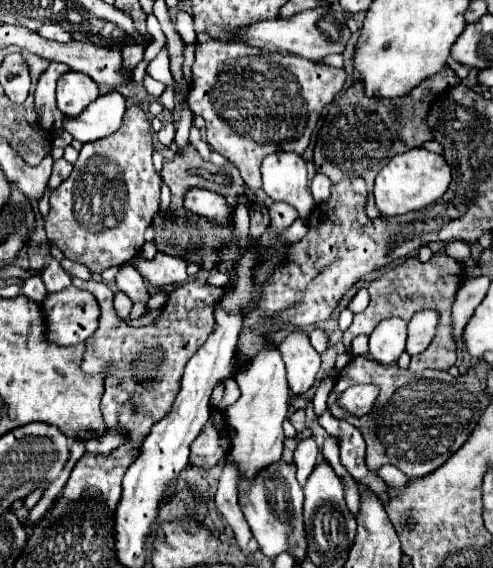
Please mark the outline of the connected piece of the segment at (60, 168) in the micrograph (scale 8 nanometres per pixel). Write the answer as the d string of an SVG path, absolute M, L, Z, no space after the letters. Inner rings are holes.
M65 159L55 161L55 163L53 163L53 175L51 175L49 187L51 187L51 189L59 187L59 185L61 185L69 175L71 175L71 169L73 169L73 165L71 165L71 163L67 163Z

